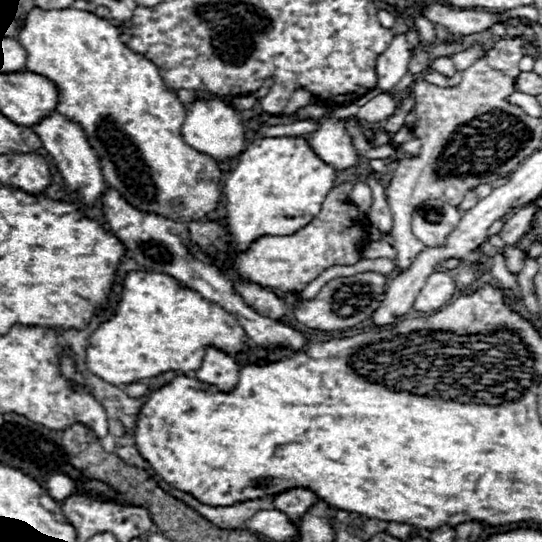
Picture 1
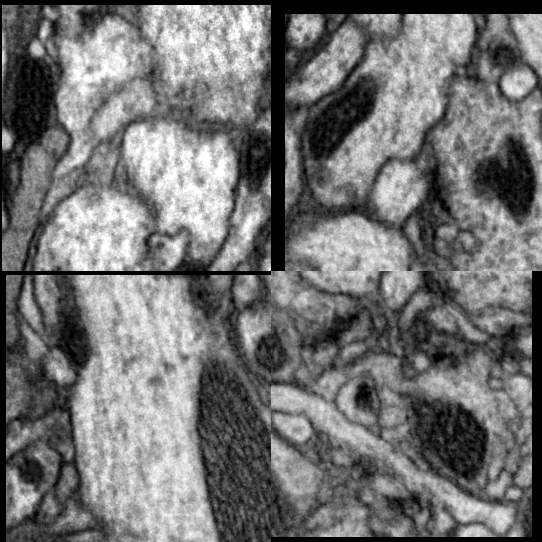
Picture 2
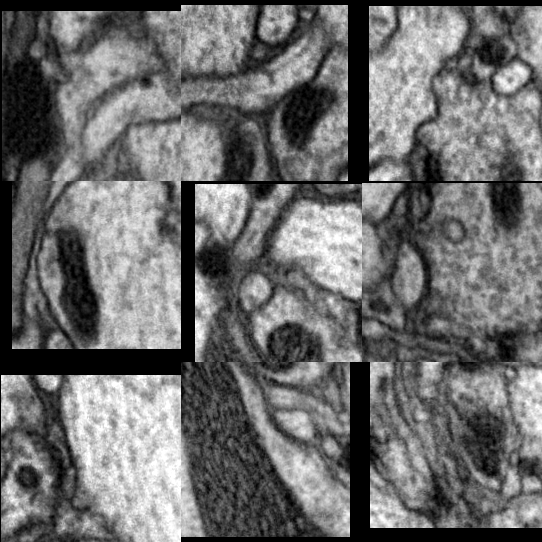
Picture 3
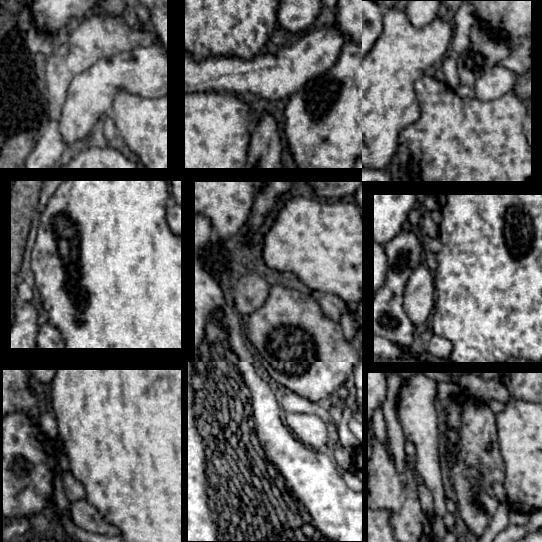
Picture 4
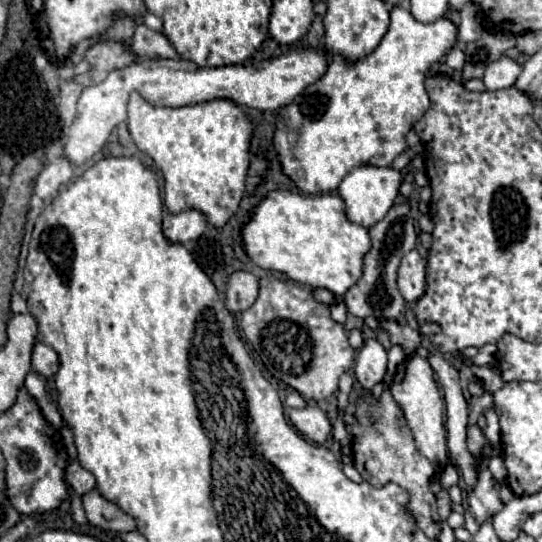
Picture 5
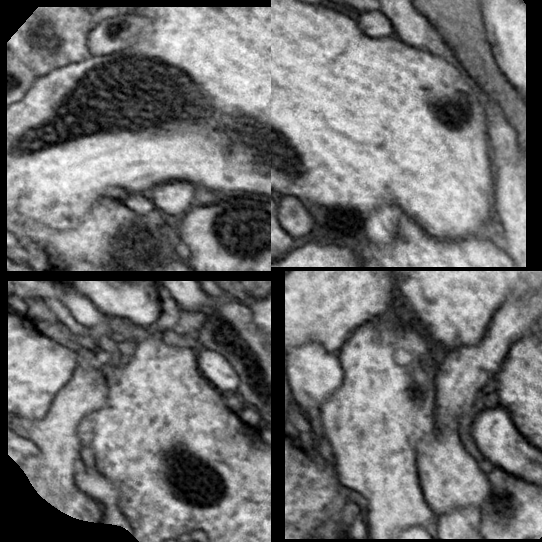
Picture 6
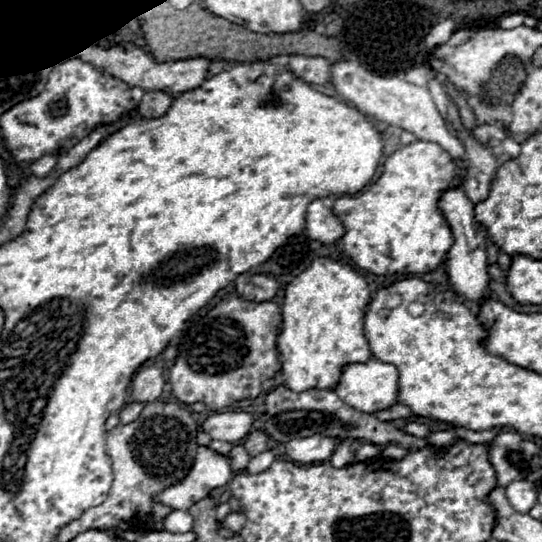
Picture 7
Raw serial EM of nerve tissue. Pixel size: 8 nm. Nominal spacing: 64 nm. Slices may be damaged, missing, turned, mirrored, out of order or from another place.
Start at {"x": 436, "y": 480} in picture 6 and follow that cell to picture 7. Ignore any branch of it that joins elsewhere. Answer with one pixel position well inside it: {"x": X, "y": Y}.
{"x": 537, "y": 342}

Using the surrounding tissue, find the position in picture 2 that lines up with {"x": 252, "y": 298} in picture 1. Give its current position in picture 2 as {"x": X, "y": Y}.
{"x": 242, "y": 265}

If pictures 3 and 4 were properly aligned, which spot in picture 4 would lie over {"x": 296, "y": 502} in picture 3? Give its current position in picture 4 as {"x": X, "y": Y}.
{"x": 304, "y": 510}

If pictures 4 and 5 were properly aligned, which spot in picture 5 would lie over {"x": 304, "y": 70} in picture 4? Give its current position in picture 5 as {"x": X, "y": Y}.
{"x": 297, "y": 80}

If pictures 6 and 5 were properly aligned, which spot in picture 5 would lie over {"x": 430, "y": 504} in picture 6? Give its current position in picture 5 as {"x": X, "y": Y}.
{"x": 386, "y": 23}

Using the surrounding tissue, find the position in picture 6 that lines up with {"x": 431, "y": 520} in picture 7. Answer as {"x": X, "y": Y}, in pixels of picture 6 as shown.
{"x": 236, "y": 511}

